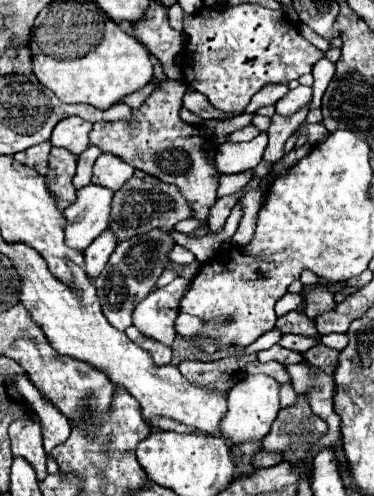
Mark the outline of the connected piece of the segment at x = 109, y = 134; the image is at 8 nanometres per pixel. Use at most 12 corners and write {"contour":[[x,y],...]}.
{"contour":[[165,80],[131,120],[89,140],[207,220],[219,172],[203,128],[179,118],[185,82]]}

